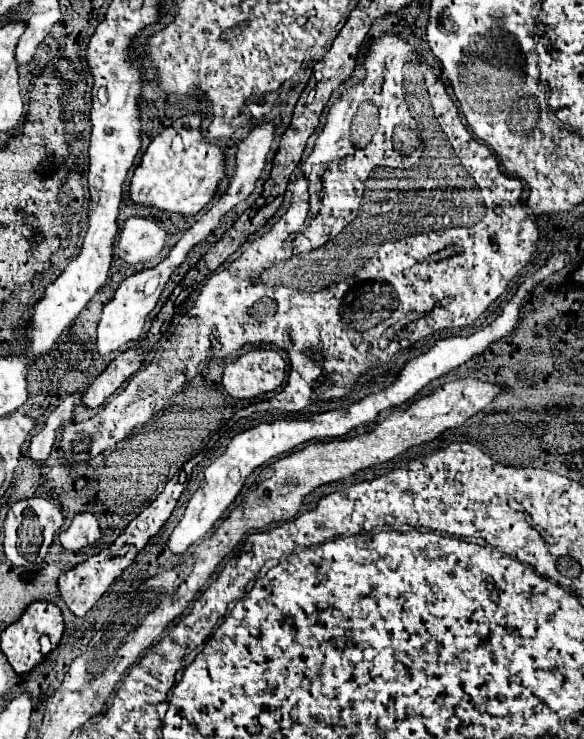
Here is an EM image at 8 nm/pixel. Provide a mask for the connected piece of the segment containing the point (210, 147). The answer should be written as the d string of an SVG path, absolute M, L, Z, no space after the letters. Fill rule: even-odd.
M201 112L179 118L151 142L131 180L131 200L135 204L157 206L163 212L193 216L213 198L221 180L225 178L225 154L217 144L207 142L201 134L203 118L205 114ZM175 136L181 136L183 140L181 152L171 150L171 142Z

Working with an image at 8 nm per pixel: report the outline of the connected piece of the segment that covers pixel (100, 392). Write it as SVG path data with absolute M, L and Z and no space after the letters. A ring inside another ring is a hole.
M127 350L123 354L119 354L109 366L107 370L103 370L93 382L91 386L85 390L81 404L85 404L87 408L99 408L117 388L121 388L121 384L135 374L141 368L141 362L145 360L145 350L141 354L135 354L135 350Z

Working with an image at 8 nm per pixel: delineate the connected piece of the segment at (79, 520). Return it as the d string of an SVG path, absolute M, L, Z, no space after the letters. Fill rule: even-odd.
M77 514L67 530L59 534L59 540L65 550L81 552L85 546L95 544L101 538L101 530L97 518L93 514Z

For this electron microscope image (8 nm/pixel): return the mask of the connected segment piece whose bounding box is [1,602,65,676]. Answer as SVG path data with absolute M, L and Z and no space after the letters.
M33 602L25 612L23 616L11 624L3 634L1 634L1 650L3 654L7 656L9 664L13 666L13 670L23 676L27 672L31 672L37 664L43 662L43 652L41 652L41 644L39 644L39 638L45 634L49 636L51 640L51 646L57 648L59 642L61 642L61 636L63 636L63 616L61 616L61 610L55 606L55 604L49 604L49 602Z

